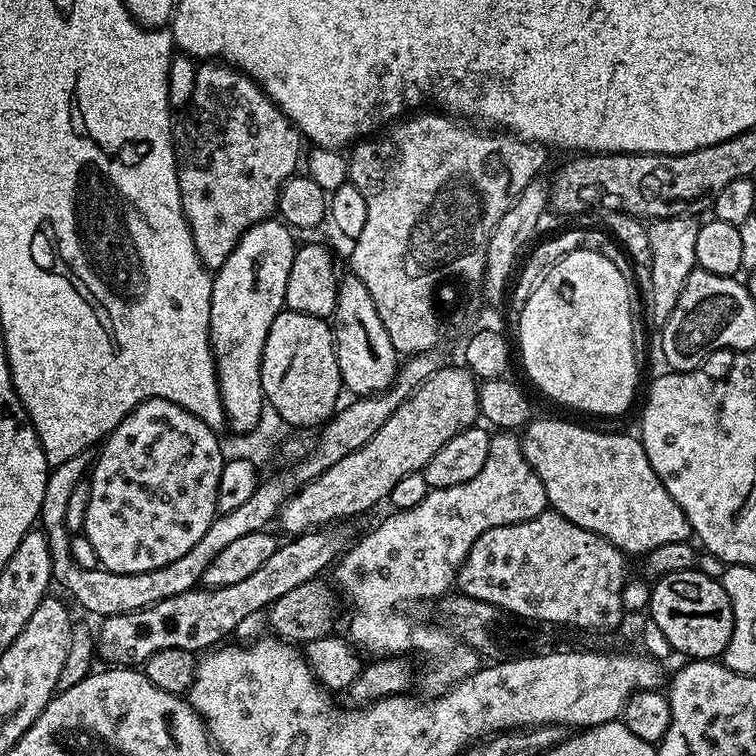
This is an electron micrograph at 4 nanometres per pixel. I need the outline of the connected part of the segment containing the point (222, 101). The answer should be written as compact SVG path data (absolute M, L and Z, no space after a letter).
M204 62L197 67L192 96L183 111L185 111L184 117L181 120L179 117L172 129L172 142L176 150L176 173L178 174L178 190L182 198L182 210L186 222L190 226L190 234L194 238L194 246L198 250L200 261L204 263L205 268L215 270L224 265L226 258L230 258L234 246L238 246L238 242L244 237L246 230L250 230L255 224L260 224L269 219L277 211L276 203L280 197L280 187L297 171L296 163L299 160L301 163L300 144L302 145L302 137L300 131L286 118L286 114L282 114L282 110L260 89L258 84L254 83L249 76L245 76L243 72L233 68L232 65L223 62Z

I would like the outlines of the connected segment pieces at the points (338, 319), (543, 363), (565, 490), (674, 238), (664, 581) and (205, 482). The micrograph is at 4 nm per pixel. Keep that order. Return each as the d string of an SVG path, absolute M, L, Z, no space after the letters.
M345 276L336 290L334 335L338 370L343 387L347 391L349 388L353 397L374 396L377 392L386 391L396 381L398 354L394 350L394 342L390 342L390 334L386 334L386 326L382 326L382 318L378 318L378 306L374 306L370 290L362 286L358 277Z
M577 248L574 252L563 253L530 298L526 298L526 306L518 313L518 360L524 363L525 374L550 399L596 416L620 416L631 406L640 368L636 365L636 344L632 341L632 292L628 283L629 277L624 276L610 258L588 248Z
M536 418L523 429L522 443L526 462L530 462L534 474L538 474L538 478L542 478L542 486L546 486L546 498L551 511L561 512L570 522L574 522L578 526L582 526L599 536L604 536L613 542L648 540L647 547L649 549L668 544L672 540L688 540L693 535L688 515L680 509L678 502L674 502L674 498L670 498L670 494L666 490L666 486L662 486L658 474L654 474L654 466L650 466L650 462L646 458L646 450L640 445L639 439L635 435L623 436L620 432L599 432L596 428L583 428L580 424L571 424L568 420L539 420L539 418Z
M691 215L667 216L664 220L653 219L647 225L650 238L650 267L647 269L648 280L652 283L652 324L653 329L664 327L670 314L674 314L674 306L678 306L678 298L682 294L682 286L686 286L686 278L698 266L696 251L698 250L698 230L700 224Z
M689 570L668 572L659 577L655 584L650 592L650 620L658 626L658 630L662 630L662 634L666 634L668 648L677 648L685 652L685 657L694 660L723 657L734 626L730 598L723 583L698 570Z
M154 398L143 400L130 415L103 441L90 469L90 502L82 534L90 538L94 554L98 554L100 567L107 572L138 574L158 570L166 562L174 562L198 543L198 538L210 530L218 513L218 478L226 453L220 449L217 429L206 426L190 410L169 400Z

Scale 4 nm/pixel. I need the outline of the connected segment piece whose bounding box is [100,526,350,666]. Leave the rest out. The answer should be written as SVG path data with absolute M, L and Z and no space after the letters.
M328 526L323 530L301 532L295 538L288 538L285 544L283 541L277 546L274 554L270 554L270 562L254 570L254 574L250 574L250 578L245 578L243 582L234 582L234 586L197 586L186 594L174 594L174 598L166 598L142 610L103 617L101 624L104 625L100 628L101 654L108 662L132 666L148 660L150 654L158 650L177 648L200 654L219 645L233 635L242 618L254 611L267 609L278 598L282 598L282 594L290 594L294 586L317 579L323 568L331 569L350 544L350 539L336 528L339 527Z

